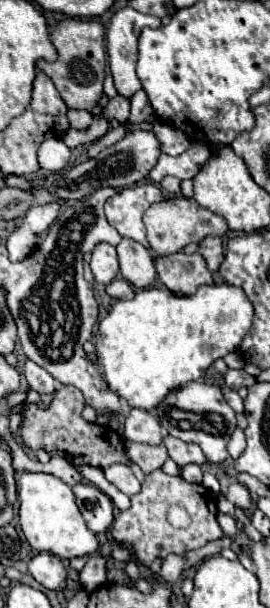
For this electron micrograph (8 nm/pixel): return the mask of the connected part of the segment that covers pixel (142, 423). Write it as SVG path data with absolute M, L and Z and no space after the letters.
M130 409L130 413L124 417L124 437L128 441L160 445L162 433L156 415L142 409Z

